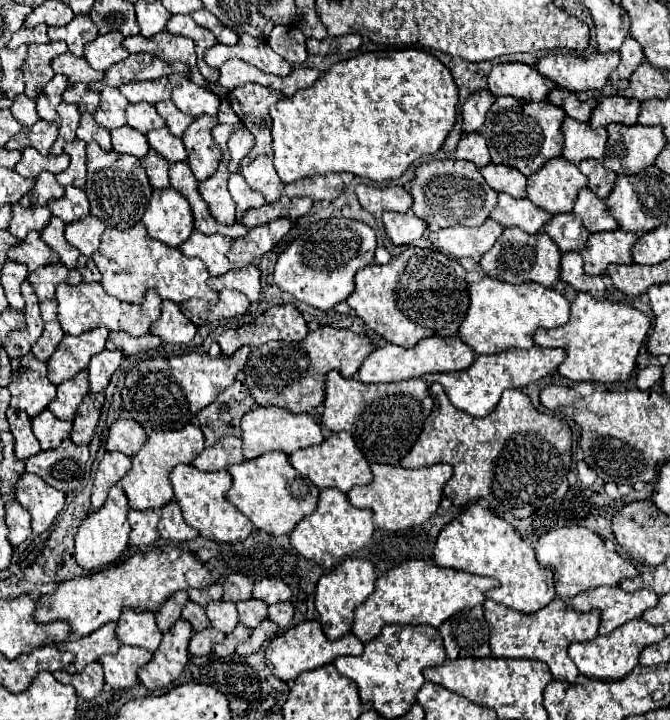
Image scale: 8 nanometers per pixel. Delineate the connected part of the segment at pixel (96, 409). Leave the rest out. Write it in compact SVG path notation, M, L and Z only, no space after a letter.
M87 394L87 398L81 402L75 420L73 420L73 432L71 440L75 444L89 444L95 436L95 428L101 416L101 406L105 402L103 394Z

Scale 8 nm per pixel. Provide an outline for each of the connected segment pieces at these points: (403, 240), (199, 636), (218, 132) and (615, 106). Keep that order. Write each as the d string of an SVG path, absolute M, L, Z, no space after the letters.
M385 212L383 224L385 224L387 236L391 238L391 242L395 246L411 244L411 242L419 240L423 236L423 232L427 230L427 222L423 222L423 218L415 218L413 212L405 212L405 214Z
M207 628L207 630L195 632L191 642L189 642L189 652L195 654L195 656L207 656L211 652L213 644L221 642L223 638L225 638L225 634L215 630L215 628Z
M217 124L217 126L213 128L213 138L215 138L215 142L217 142L217 146L219 146L221 150L227 150L227 138L229 138L229 134L231 134L231 126Z
M607 96L599 100L599 106L593 110L589 126L599 128L607 126L611 122L621 124L637 124L641 102L635 102L635 98L623 98L623 96Z

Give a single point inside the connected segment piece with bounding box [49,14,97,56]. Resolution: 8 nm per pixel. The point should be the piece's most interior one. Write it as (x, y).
(80, 30)

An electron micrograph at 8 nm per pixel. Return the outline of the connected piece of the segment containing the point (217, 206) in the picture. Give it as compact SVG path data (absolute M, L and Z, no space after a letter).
M221 162L217 172L211 178L199 182L199 194L203 196L205 204L209 206L211 216L221 224L235 222L235 202L227 190L227 178L229 178L229 172L227 172L225 164Z

